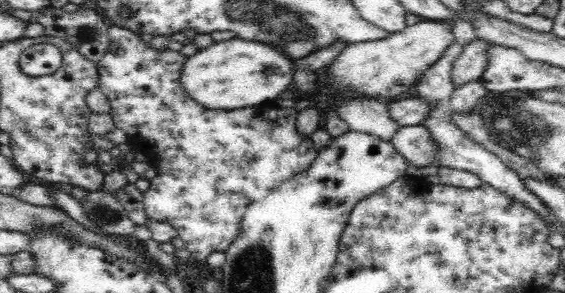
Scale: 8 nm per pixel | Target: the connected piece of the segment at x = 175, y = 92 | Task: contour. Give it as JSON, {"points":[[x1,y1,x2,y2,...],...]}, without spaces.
{"points":[[115,25,109,27,108,36,108,50,97,62,97,84,110,103,109,113,115,127,124,130,137,154,156,171,148,190,143,192,146,216,149,220,171,224,184,241,184,248,192,253,194,262,208,268,206,258,212,252,225,252,238,236,246,206,262,200,272,188,280,188,294,174,304,172,317,160,318,152,308,136,301,138,297,133,298,112,291,105,271,102,244,110,204,108,182,88,180,75,186,55,168,48,164,51,150,48,135,32]]}

